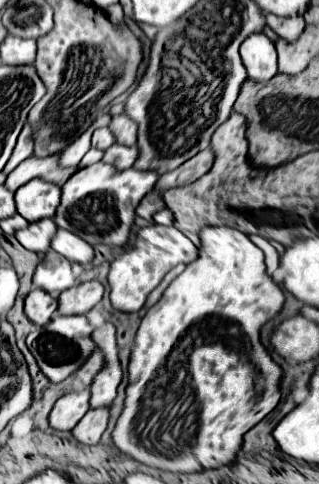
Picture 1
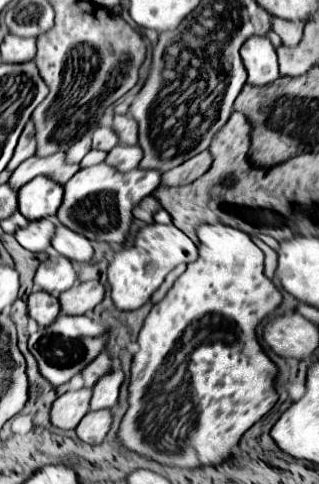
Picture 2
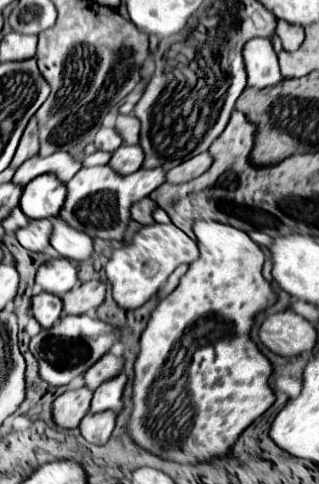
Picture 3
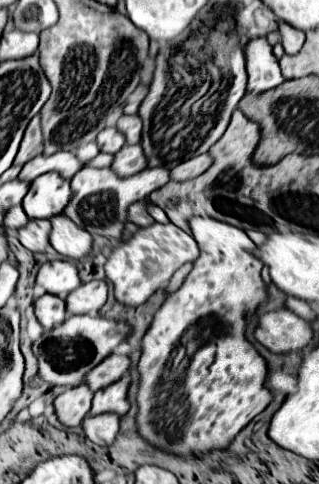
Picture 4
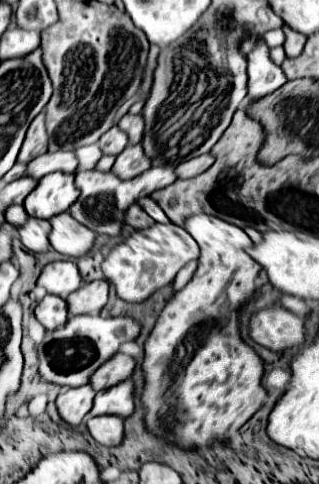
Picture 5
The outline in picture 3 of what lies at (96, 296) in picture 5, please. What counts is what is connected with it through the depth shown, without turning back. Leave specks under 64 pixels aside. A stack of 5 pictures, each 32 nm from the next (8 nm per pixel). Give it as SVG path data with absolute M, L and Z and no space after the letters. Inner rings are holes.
M90 280L72 288L64 296L64 314L94 314L106 298L106 284L100 280Z

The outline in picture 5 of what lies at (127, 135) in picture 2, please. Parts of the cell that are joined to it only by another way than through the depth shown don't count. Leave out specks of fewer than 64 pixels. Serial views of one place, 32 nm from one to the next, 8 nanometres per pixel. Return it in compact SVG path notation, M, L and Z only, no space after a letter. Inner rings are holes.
M126 114L120 122L118 122L120 130L124 130L130 138L130 144L140 144L142 136L144 136L144 118L142 116L132 116Z

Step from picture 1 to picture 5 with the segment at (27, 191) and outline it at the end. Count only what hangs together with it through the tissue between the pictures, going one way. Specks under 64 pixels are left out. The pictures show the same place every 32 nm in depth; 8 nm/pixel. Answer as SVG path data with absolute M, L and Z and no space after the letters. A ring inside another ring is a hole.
M52 172L40 178L40 184L24 200L28 216L34 218L52 218L70 208L76 202L80 190L76 188L76 174Z

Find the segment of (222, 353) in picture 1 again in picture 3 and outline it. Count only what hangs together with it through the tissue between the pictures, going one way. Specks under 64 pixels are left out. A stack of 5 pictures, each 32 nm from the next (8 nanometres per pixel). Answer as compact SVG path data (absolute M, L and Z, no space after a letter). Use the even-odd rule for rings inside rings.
M196 220L194 226L192 226L192 230L194 230L194 236L196 236L196 242L198 242L198 248L200 248L200 258L190 264L190 270L182 276L178 288L156 306L156 310L152 312L152 316L150 316L150 320L146 324L146 330L140 336L140 352L138 352L138 358L136 358L136 364L134 364L134 372L136 372L136 380L134 380L134 412L132 412L130 428L128 428L132 440L136 444L140 444L142 448L146 448L148 452L164 456L168 460L190 462L190 464L200 462L200 460L210 460L212 456L226 454L230 450L230 446L236 442L236 438L262 412L266 412L272 406L274 392L268 386L268 378L272 374L272 366L270 366L268 358L264 358L260 354L260 350L256 348L256 344L248 338L248 332L250 332L250 326L254 322L254 316L258 312L262 312L264 308L268 308L276 300L270 284L262 278L264 254L262 254L260 246L254 244L244 230L238 230L238 228L228 226L228 224L218 224L214 220Z

